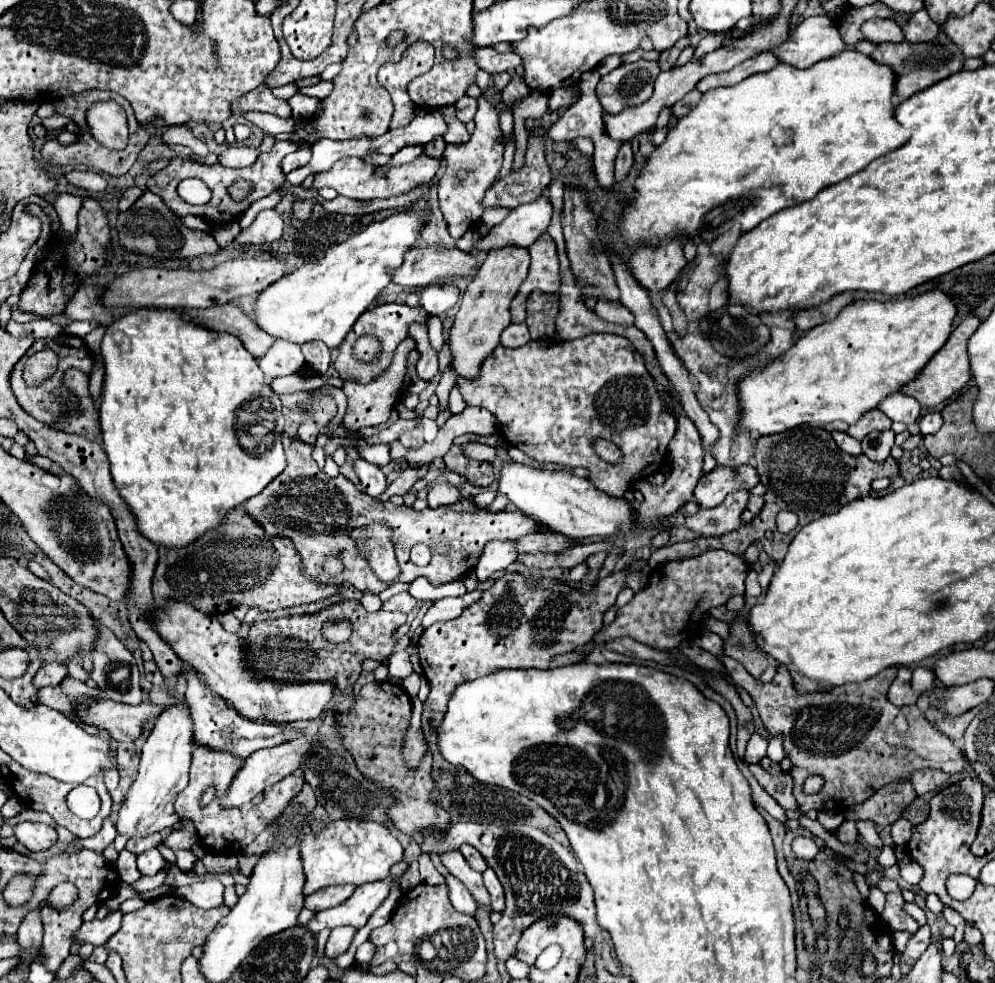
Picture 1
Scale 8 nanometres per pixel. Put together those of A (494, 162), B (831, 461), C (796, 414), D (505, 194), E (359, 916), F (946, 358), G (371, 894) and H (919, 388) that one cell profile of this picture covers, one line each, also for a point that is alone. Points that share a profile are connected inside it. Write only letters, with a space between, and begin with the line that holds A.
A
B
C
D
E G
F H

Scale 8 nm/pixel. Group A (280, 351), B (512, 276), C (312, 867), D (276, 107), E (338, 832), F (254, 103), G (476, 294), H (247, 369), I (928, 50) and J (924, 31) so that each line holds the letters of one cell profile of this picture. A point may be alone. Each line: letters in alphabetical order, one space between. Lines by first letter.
A
B G
C E
D F
H
I
J

